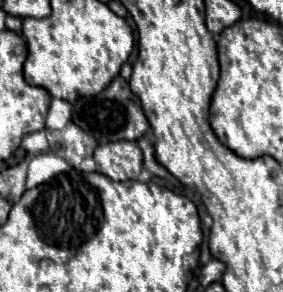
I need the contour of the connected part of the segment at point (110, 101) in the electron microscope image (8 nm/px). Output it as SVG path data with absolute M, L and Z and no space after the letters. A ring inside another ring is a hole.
M116 77L102 93L88 99L78 99L76 103L72 103L72 121L86 133L94 135L100 143L120 141L120 139L138 141L150 129L150 123L142 111L140 99L130 91L128 83L122 77Z

